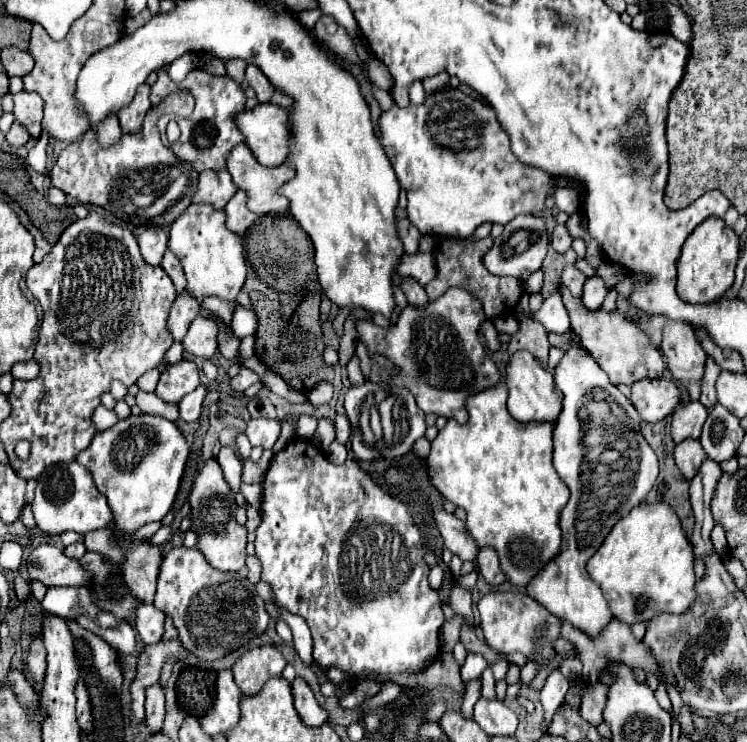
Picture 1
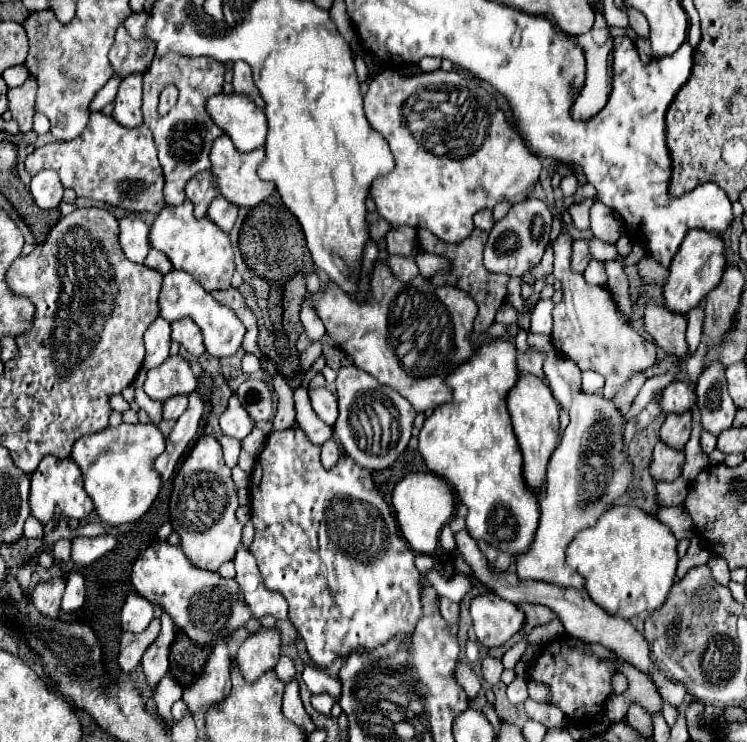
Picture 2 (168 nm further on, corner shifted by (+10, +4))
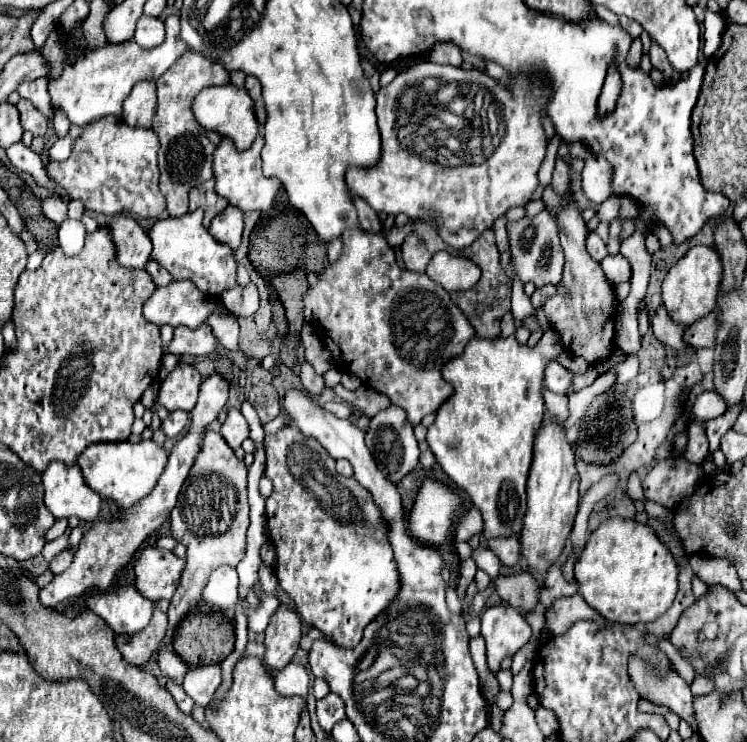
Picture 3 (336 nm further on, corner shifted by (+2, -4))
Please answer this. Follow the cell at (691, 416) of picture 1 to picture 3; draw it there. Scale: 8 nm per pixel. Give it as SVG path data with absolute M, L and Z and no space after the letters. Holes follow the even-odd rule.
M693 421L691 429L689 429L689 449L685 449L685 459L689 459L691 463L701 465L703 459L709 453L709 445L707 445L707 437L705 437L705 429L701 423Z

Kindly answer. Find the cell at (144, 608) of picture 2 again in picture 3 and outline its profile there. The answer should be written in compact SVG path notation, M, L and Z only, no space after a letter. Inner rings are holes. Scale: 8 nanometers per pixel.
M133 585L117 587L111 593L97 593L97 589L93 589L85 603L93 613L101 615L115 633L139 633L153 615L153 601L141 597Z

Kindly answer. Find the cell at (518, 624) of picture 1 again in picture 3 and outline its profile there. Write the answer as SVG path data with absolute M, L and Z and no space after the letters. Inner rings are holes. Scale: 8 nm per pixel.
M495 605L483 611L481 633L487 641L487 665L497 675L501 659L515 655L529 641L531 627L511 605Z

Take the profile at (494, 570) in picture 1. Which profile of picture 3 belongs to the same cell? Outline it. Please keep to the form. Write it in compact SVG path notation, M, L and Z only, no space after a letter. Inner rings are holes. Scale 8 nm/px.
M517 535L513 537L499 537L499 539L489 539L489 549L501 559L503 565L515 565L521 559L521 545Z

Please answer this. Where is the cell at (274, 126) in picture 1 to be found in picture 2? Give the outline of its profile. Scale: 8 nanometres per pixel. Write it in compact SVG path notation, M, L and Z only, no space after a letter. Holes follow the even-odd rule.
M237 93L213 95L207 101L207 113L231 137L239 151L251 153L253 149L265 147L267 117L249 97Z

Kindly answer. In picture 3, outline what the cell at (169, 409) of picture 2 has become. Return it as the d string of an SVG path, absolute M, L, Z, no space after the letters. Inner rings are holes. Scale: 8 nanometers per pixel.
M173 411L161 423L161 431L165 433L165 437L177 437L183 431L183 427L187 425L187 421L189 421L189 413L185 413L185 411Z

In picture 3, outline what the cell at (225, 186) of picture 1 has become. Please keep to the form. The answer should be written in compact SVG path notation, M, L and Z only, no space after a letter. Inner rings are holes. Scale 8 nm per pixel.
M213 179L189 191L189 211L195 211L201 207L205 211L205 217L203 217L205 227L209 227L211 219L215 215L219 215L227 205L229 203L215 193L215 181Z

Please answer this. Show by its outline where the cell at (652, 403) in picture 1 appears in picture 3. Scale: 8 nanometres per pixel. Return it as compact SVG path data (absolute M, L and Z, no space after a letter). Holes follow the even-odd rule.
M703 391L697 395L695 403L693 403L693 417L699 421L699 423L705 423L707 419L715 419L719 415L723 415L727 411L727 405L725 405L725 399L715 393L715 391Z

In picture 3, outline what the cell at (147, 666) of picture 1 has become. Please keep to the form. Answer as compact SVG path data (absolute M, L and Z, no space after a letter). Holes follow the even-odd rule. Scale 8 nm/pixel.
M155 603L155 611L149 625L135 635L117 635L115 645L127 663L139 667L153 655L153 651L159 649L165 631L167 631L167 613L163 613Z

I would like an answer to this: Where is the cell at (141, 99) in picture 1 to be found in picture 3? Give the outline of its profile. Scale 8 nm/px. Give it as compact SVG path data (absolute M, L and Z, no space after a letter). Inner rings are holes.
M143 81L137 83L131 91L131 95L123 103L123 119L131 127L151 127L151 121L155 117L155 83Z

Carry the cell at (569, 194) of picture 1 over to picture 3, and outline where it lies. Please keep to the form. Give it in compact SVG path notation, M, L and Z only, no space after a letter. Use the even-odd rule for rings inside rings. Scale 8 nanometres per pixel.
M589 155L583 169L583 191L587 199L593 203L603 203L611 197L611 181L613 181L613 165L605 161L605 157Z

